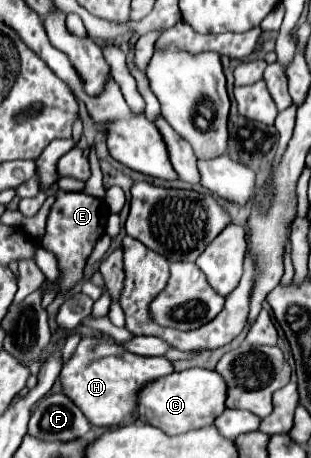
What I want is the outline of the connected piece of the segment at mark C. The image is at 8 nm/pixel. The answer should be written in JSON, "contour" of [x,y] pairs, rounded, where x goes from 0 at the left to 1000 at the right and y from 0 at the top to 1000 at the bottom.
{"contour":[[[611,803],[585,812],[553,812],[540,821],[463,838],[444,856],[437,913],[463,926],[514,934],[540,952],[566,952],[675,930],[727,895],[720,878],[727,838],[714,838],[714,821],[701,821],[701,812],[688,808]]]}

